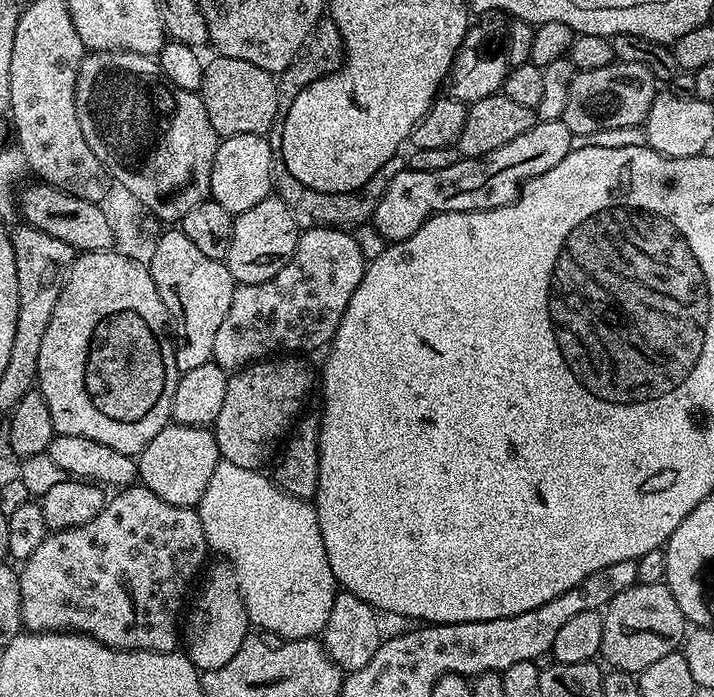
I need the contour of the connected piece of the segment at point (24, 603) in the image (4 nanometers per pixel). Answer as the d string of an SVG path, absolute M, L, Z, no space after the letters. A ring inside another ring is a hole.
M129 486L117 491L113 496L116 497L113 500L111 497L105 503L104 509L90 522L82 526L53 531L44 539L42 546L38 546L38 550L34 550L34 554L30 554L30 558L23 561L18 572L21 625L29 632L79 632L82 636L89 636L106 646L120 648L124 652L175 652L178 648L178 625L182 620L182 609L185 607L184 595L188 592L188 583L196 575L197 577L201 575L205 567L204 559L210 556L206 534L202 530L202 518L196 508L170 506L170 502L162 502L158 494L143 486Z

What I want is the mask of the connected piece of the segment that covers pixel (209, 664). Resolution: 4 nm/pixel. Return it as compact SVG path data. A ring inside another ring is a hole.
M220 562L217 568L210 568L207 569L208 577L207 572L203 577L205 580L200 588L200 597L192 609L187 609L186 619L182 624L183 651L188 661L201 673L226 666L226 662L230 662L230 658L238 654L238 646L242 646L242 642L250 634L246 606L242 602L240 587L236 585L235 572L224 562Z

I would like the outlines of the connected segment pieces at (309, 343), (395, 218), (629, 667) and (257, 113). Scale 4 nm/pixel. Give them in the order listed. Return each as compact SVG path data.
M342 228L303 229L290 262L286 262L274 278L266 278L266 282L257 284L237 284L226 319L222 326L218 326L218 334L214 334L212 360L225 370L237 370L273 354L309 354L315 348L331 345L342 322L342 314L346 314L346 306L350 306L358 282L362 282L365 267L364 255L358 250L358 242L351 231Z
M540 120L526 134L518 134L518 138L506 142L498 150L490 150L490 154L461 158L454 166L446 166L446 170L414 170L405 167L386 186L378 206L374 210L370 223L373 224L385 241L395 242L410 238L414 230L422 227L429 218L440 212L485 212L487 208L501 208L503 204L511 204L520 194L522 185L538 174L546 174L553 166L558 166L562 158L572 151L572 131L564 125L563 120Z
M638 582L630 586L630 590L622 590L622 594L603 609L602 615L604 629L600 656L605 665L608 663L609 669L617 672L638 674L646 670L646 666L658 662L658 658L666 658L666 654L677 651L683 645L686 621L682 610L678 610L678 602L674 602L674 594L670 594L665 583Z
M213 55L213 60L210 59L205 63L204 73L202 74L202 86L198 93L200 101L206 106L206 114L210 118L210 126L214 126L217 137L223 138L226 136L237 136L238 134L254 134L255 136L267 137L268 132L274 126L274 114L278 114L278 90L276 89L277 77L271 72L262 70L258 66L254 66L254 62L242 62L242 58L230 58L229 56Z

